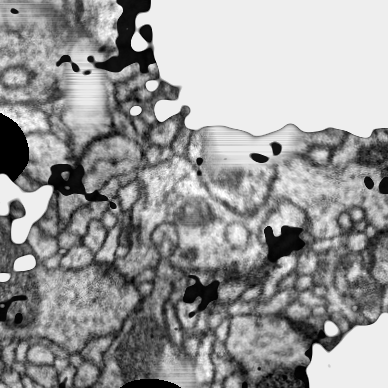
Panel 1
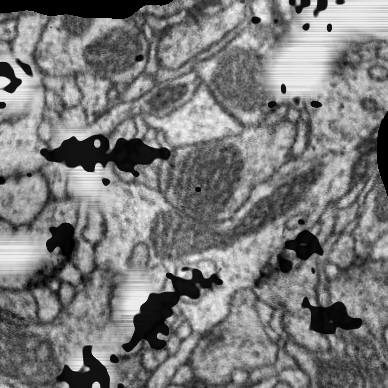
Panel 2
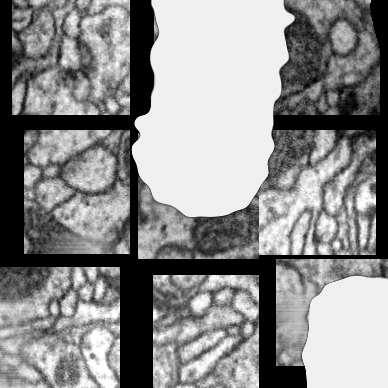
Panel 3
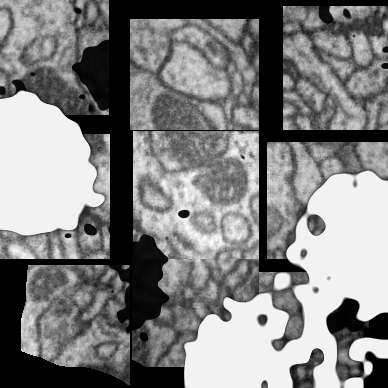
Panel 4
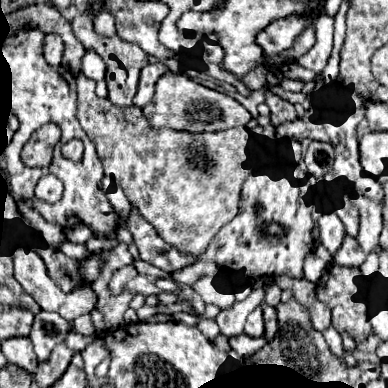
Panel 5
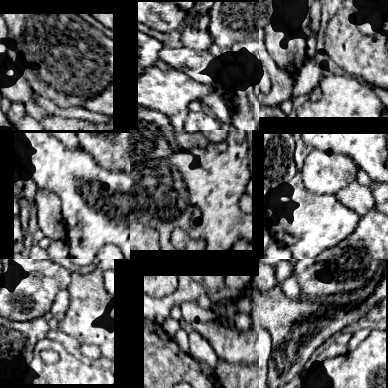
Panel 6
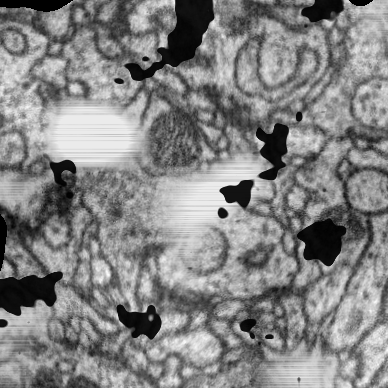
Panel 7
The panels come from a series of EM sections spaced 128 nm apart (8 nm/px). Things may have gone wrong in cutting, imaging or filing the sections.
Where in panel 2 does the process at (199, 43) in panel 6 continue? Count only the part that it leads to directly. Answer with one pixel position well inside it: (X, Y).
(142, 83)

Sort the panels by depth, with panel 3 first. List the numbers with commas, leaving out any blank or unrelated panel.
3, 6, 2, 4, 1, 5, 7

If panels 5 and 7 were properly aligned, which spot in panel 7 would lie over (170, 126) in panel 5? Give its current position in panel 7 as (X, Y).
(147, 148)

